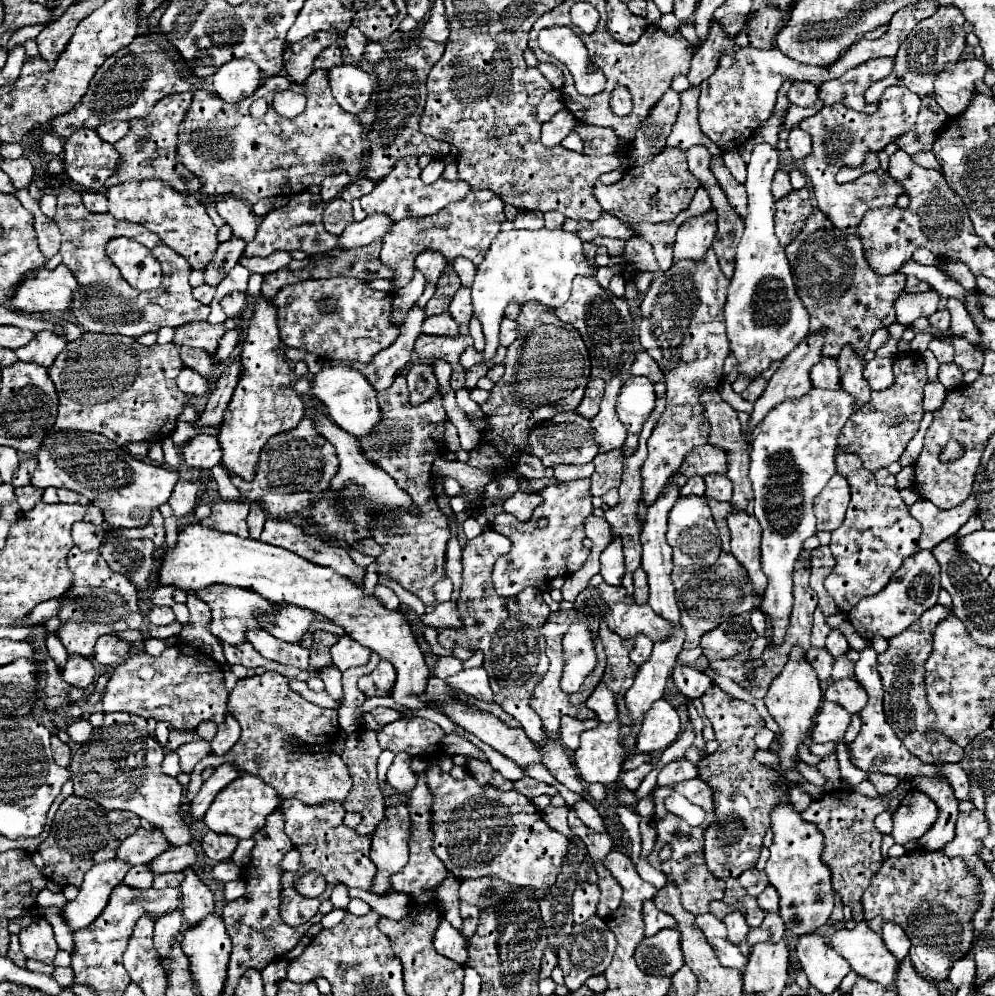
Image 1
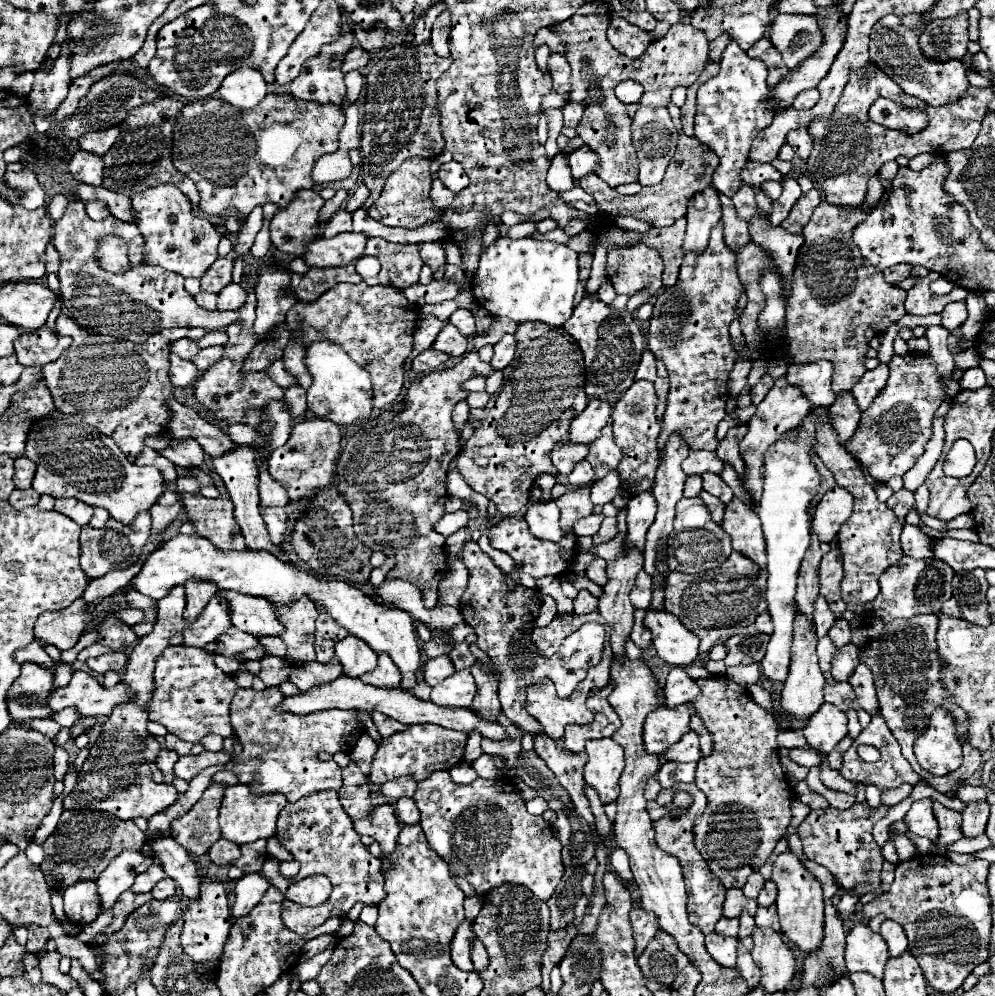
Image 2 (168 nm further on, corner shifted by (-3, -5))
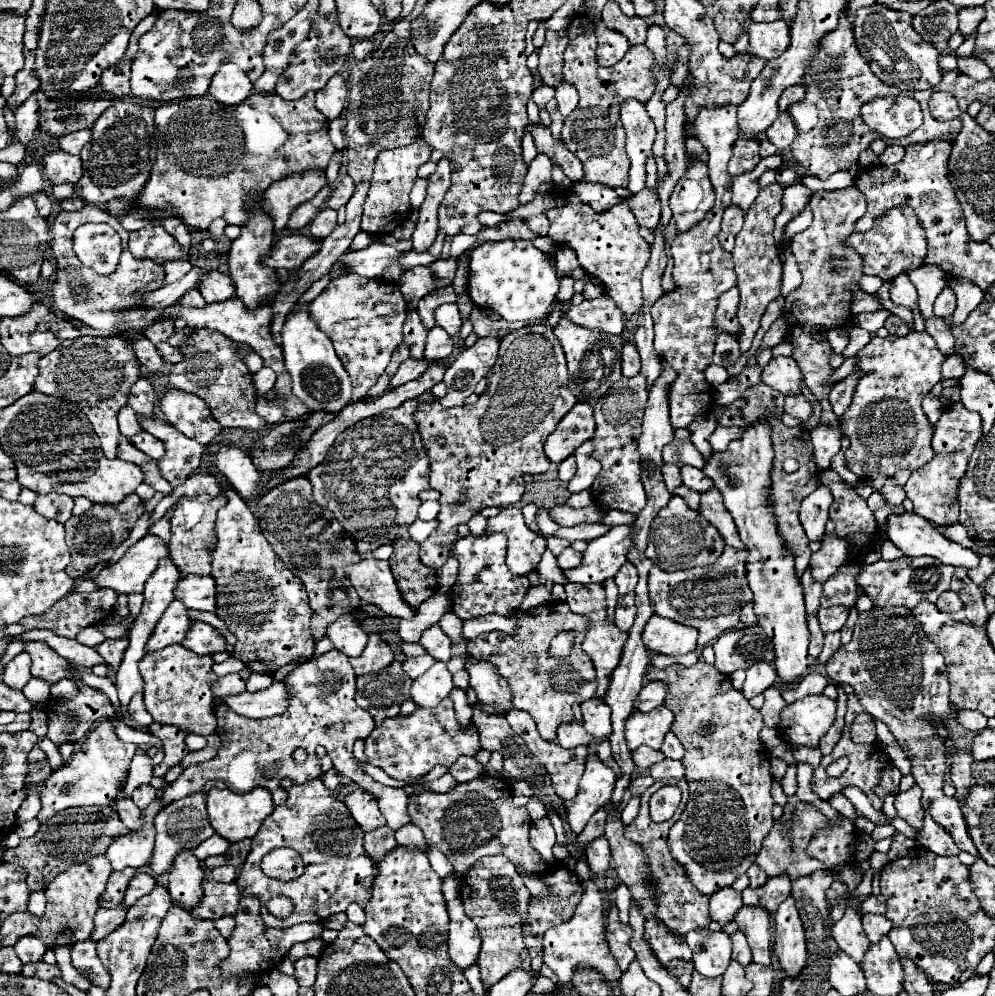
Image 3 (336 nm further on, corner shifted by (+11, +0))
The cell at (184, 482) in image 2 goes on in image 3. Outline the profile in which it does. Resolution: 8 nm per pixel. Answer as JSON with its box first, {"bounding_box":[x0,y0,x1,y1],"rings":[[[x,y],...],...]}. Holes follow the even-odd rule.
{"bounding_box":[138,417,204,487],"rings":[[[138,417],[144,431],[150,435],[162,439],[166,443],[166,455],[158,459],[158,467],[162,477],[172,485],[178,487],[184,483],[200,465],[200,457],[204,453],[204,447],[196,439],[188,439],[178,429],[174,429],[170,423],[160,419],[144,419]]]}

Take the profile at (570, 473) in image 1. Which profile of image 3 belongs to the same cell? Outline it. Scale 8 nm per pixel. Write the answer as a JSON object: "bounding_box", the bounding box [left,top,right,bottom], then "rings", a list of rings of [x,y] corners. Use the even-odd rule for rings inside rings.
{"bounding_box":[558,455,576,481],"rings":[[[574,455],[566,457],[562,463],[558,463],[558,477],[560,481],[570,481],[576,473],[576,461],[574,461]]]}

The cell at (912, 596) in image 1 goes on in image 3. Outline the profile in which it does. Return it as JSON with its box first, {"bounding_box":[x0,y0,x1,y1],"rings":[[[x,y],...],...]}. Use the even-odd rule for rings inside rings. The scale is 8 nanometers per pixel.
{"bounding_box":[856,557,954,609],"rings":[[[902,557],[898,561],[876,561],[870,565],[864,565],[862,571],[858,573],[856,581],[864,589],[864,593],[872,599],[876,607],[908,607],[914,609],[920,601],[930,601],[936,603],[936,599],[950,589],[950,579],[952,579],[954,567],[938,563],[938,559],[930,557]]]}

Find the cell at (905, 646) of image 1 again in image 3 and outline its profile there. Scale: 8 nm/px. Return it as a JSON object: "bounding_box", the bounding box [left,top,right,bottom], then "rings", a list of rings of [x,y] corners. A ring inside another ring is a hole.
{"bounding_box":[826,607,978,857],"rings":[[[872,607],[870,611],[862,613],[854,625],[854,635],[848,645],[842,645],[838,653],[826,663],[826,675],[836,681],[836,683],[848,683],[854,689],[854,695],[860,699],[864,711],[868,711],[874,719],[880,719],[882,723],[888,725],[890,733],[896,737],[898,745],[906,753],[906,757],[912,763],[912,777],[916,779],[916,785],[924,791],[922,795],[922,807],[946,829],[950,831],[954,843],[972,855],[978,857],[978,851],[968,835],[964,815],[960,811],[960,803],[954,801],[952,797],[946,797],[942,787],[944,787],[944,777],[950,771],[950,757],[952,749],[948,749],[948,739],[940,737],[936,733],[934,721],[940,721],[942,727],[948,731],[952,729],[952,717],[956,717],[956,709],[952,707],[948,699],[948,673],[946,673],[946,663],[940,651],[926,639],[922,625],[912,617],[912,615],[894,615],[890,609],[878,609]]]}

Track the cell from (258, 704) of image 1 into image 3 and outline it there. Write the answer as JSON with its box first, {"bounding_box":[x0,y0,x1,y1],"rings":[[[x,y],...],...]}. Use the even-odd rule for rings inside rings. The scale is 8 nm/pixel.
{"bounding_box":[158,649,410,831],"rings":[[[332,649],[332,651],[324,653],[322,657],[312,659],[308,663],[302,663],[300,667],[296,667],[286,677],[286,685],[294,691],[294,695],[290,699],[288,711],[278,715],[278,717],[246,719],[246,717],[236,715],[234,711],[230,711],[230,707],[218,705],[216,707],[216,733],[220,736],[222,743],[218,755],[212,761],[206,761],[202,765],[194,765],[194,767],[184,769],[182,775],[162,791],[158,801],[172,803],[172,801],[182,799],[182,797],[186,797],[190,793],[202,791],[202,787],[204,787],[204,783],[208,779],[222,779],[232,789],[230,767],[232,767],[234,759],[244,751],[244,767],[248,767],[244,771],[248,771],[248,773],[244,773],[244,787],[234,785],[234,791],[244,793],[244,791],[252,791],[254,787],[268,787],[268,791],[272,793],[274,803],[282,805],[286,801],[286,791],[284,791],[282,797],[278,795],[278,791],[282,791],[282,777],[280,777],[282,773],[278,773],[278,759],[284,759],[284,779],[290,779],[292,783],[306,783],[306,781],[312,781],[312,779],[322,775],[320,759],[316,755],[316,747],[322,745],[322,747],[328,749],[328,755],[332,757],[334,767],[338,769],[338,773],[350,777],[364,791],[370,791],[378,799],[380,811],[386,817],[390,829],[396,831],[398,827],[408,823],[410,821],[410,817],[406,813],[408,795],[402,789],[384,787],[384,785],[376,783],[372,777],[364,775],[362,769],[354,761],[352,745],[354,745],[356,739],[366,739],[370,735],[370,731],[374,729],[374,719],[370,717],[368,711],[360,709],[356,705],[356,701],[354,701],[356,673],[350,667],[348,657],[342,655],[340,651]],[[344,685],[354,685],[354,687],[344,687]],[[298,747],[304,747],[308,751],[308,761],[304,765],[296,765],[292,761],[292,753]],[[262,769],[266,769],[266,771],[262,771]],[[268,769],[272,769],[272,773]],[[262,773],[266,773],[266,779],[262,779]],[[268,775],[272,775],[272,779],[268,779]]]}

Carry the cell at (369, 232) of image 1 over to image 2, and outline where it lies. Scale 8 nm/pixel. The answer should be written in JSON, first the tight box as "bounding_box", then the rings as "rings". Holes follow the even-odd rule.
{"bounding_box":[304,232,366,268],"rings":[[[344,232],[334,238],[316,238],[304,250],[304,262],[310,268],[346,266],[364,250],[366,236],[356,232]]]}

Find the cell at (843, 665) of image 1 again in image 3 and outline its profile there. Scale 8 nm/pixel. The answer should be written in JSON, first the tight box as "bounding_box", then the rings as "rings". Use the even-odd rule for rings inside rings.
{"bounding_box":[818,633,840,665],"rings":[[[828,633],[826,635],[826,639],[824,639],[824,649],[822,649],[822,653],[820,653],[820,657],[818,657],[818,661],[824,665],[826,661],[830,661],[830,657],[840,649],[840,633]]]}

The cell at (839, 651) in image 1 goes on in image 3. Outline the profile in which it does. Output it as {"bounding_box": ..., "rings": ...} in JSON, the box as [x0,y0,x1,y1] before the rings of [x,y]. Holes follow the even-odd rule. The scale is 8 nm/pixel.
{"bounding_box":[818,607,848,633],"rings":[[[830,607],[830,609],[818,609],[818,621],[822,633],[832,633],[840,631],[848,619],[848,609],[846,607]]]}

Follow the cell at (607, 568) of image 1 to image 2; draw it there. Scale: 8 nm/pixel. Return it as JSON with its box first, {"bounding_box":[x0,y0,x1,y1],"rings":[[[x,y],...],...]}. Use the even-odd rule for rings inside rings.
{"bounding_box":[586,558,608,586],"rings":[[[594,558],[594,560],[586,566],[586,576],[588,576],[592,582],[596,582],[596,584],[604,586],[604,584],[608,582],[608,578],[606,578],[606,564],[604,564],[604,560]]]}

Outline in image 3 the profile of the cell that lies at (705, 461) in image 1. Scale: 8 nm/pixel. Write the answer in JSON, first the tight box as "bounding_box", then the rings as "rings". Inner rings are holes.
{"bounding_box":[662,441,706,469],"rings":[[[672,441],[672,443],[668,443],[662,451],[662,459],[664,459],[664,463],[674,463],[678,467],[692,465],[692,467],[698,467],[698,469],[702,469],[704,463],[706,463],[702,459],[700,451],[690,441]]]}

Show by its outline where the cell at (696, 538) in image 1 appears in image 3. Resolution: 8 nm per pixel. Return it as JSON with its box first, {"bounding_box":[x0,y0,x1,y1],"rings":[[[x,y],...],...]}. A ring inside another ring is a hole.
{"bounding_box":[646,495,726,571],"rings":[[[672,495],[670,503],[662,507],[662,511],[658,513],[658,517],[650,527],[646,557],[652,559],[654,565],[660,567],[662,571],[678,571],[678,569],[690,569],[696,565],[714,563],[720,557],[724,545],[726,545],[724,539],[720,537],[718,529],[712,527],[712,523],[708,523],[698,511],[686,507],[682,497]]]}

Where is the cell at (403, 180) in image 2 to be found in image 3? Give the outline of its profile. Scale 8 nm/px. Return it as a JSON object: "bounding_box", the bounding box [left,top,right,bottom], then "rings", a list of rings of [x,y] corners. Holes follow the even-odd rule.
{"bounding_box":[362,141,432,233],"rings":[[[416,141],[408,147],[400,149],[386,149],[378,155],[374,163],[374,175],[370,183],[368,197],[364,201],[364,215],[362,215],[362,231],[366,233],[390,233],[392,227],[396,227],[408,213],[412,211],[410,205],[410,189],[416,181],[416,171],[420,165],[424,165],[430,157],[432,149],[424,141]]]}

